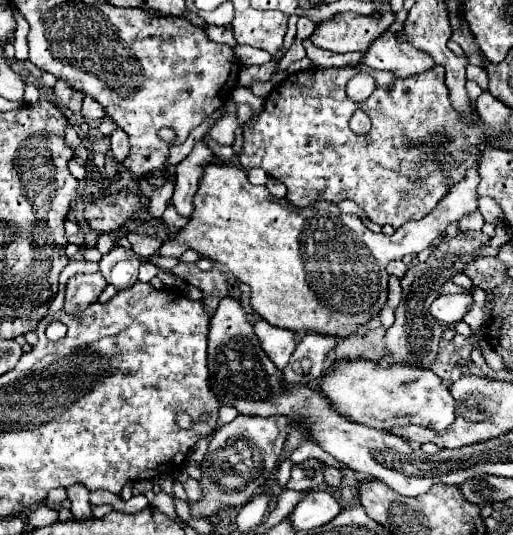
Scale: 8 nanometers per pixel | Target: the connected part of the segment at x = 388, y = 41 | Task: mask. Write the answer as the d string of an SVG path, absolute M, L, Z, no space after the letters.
M385 32L369 52L363 56L363 64L375 70L391 70L397 80L405 80L413 74L427 72L435 66L433 58L415 48L411 42L397 40L397 32Z

